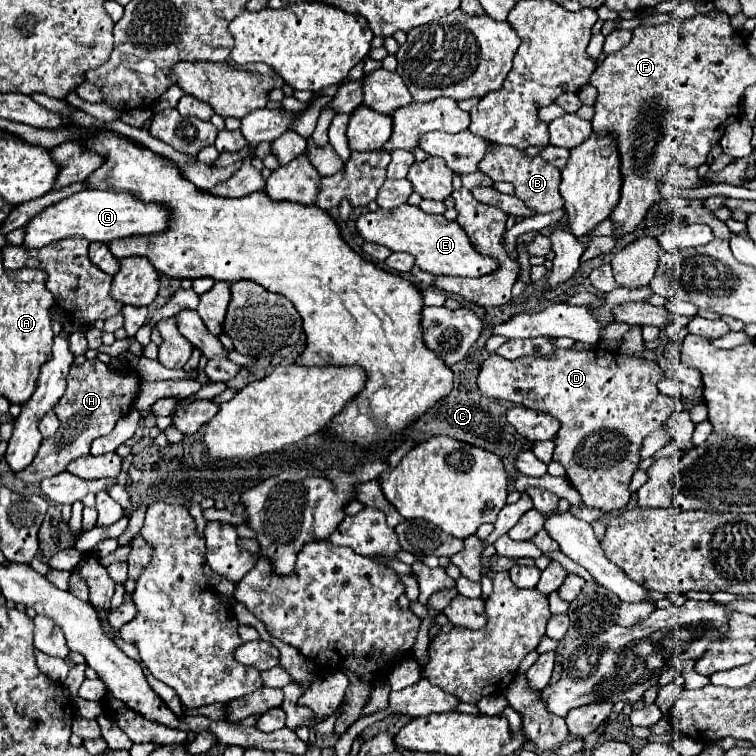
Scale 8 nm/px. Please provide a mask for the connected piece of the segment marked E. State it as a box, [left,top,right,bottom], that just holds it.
[357,204,499,276]

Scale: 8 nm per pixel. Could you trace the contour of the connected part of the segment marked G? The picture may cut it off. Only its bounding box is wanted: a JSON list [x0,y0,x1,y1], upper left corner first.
[25,190,171,248]

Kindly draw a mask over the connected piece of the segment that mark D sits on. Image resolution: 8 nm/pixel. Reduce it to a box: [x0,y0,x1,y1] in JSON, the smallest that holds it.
[479,348,675,512]

